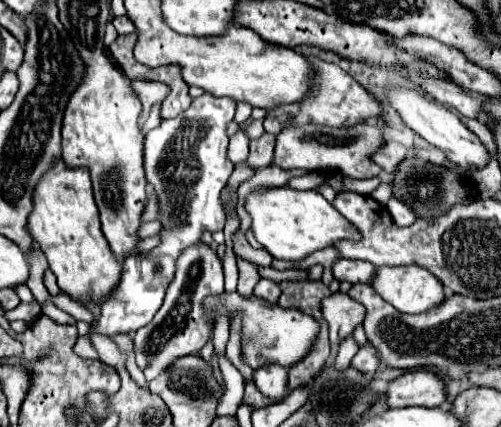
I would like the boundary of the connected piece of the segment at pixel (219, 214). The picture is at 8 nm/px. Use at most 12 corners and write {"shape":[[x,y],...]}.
{"shape":[[203,94],[145,136],[161,244],[125,260],[97,332],[133,334],[175,262],[225,226],[235,100]]}

